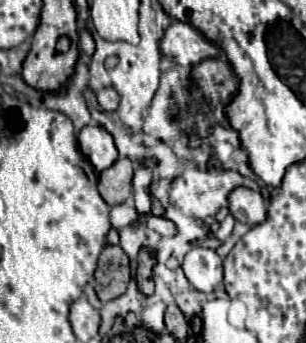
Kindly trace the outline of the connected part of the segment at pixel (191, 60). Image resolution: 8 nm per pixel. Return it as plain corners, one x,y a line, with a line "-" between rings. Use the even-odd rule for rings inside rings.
175,21
165,29
159,41
159,49
163,57
183,67
197,65
205,57
219,55
219,49
213,43
209,43
195,27
181,21

